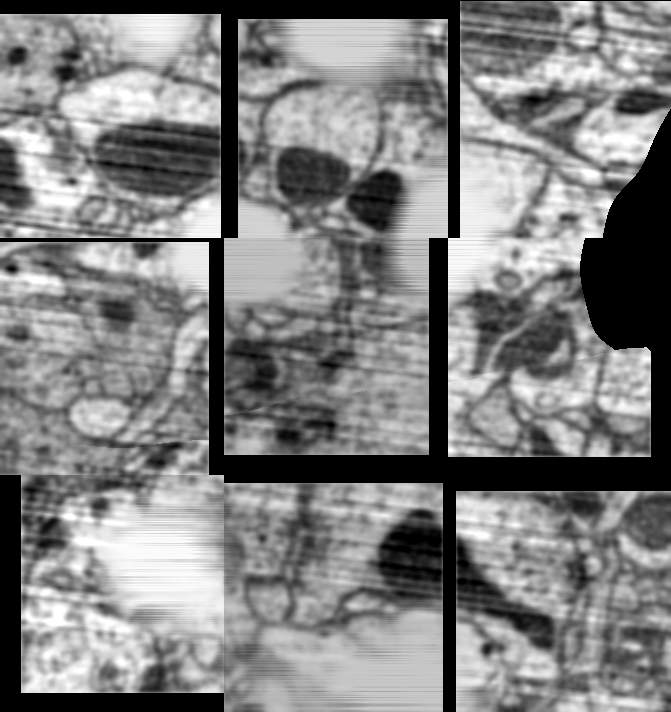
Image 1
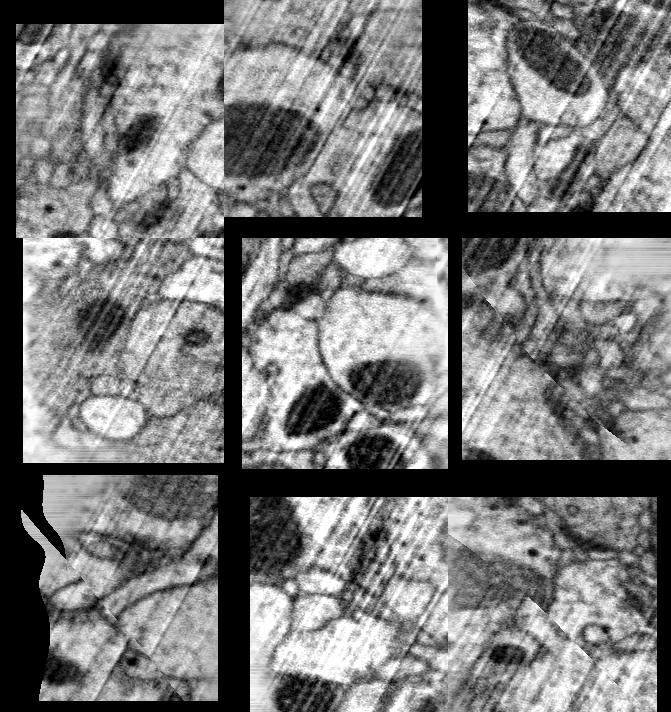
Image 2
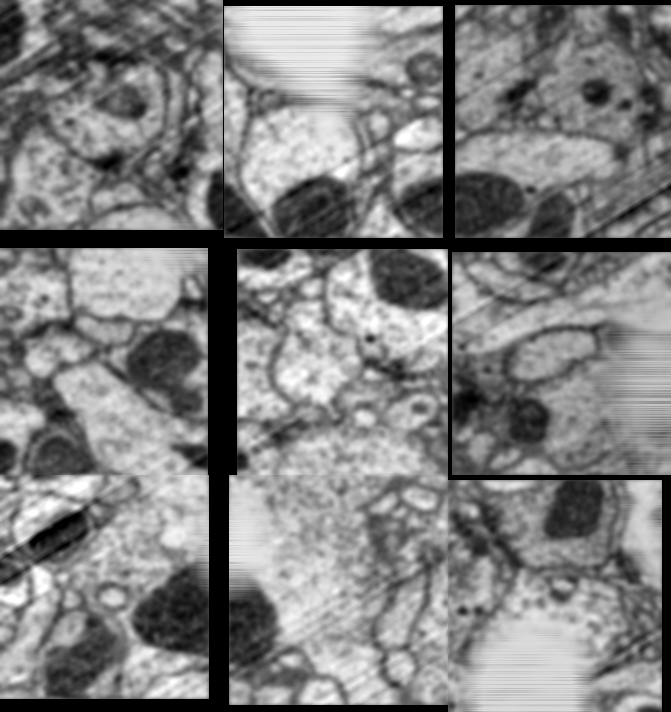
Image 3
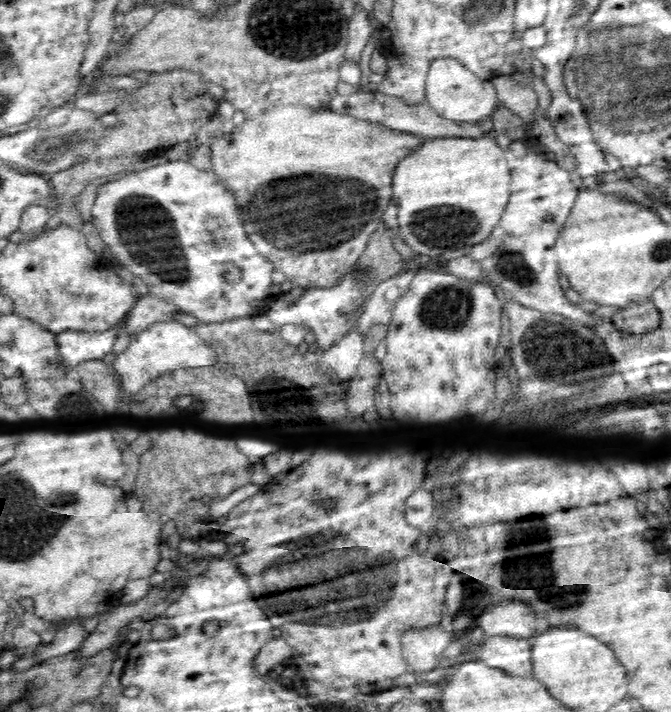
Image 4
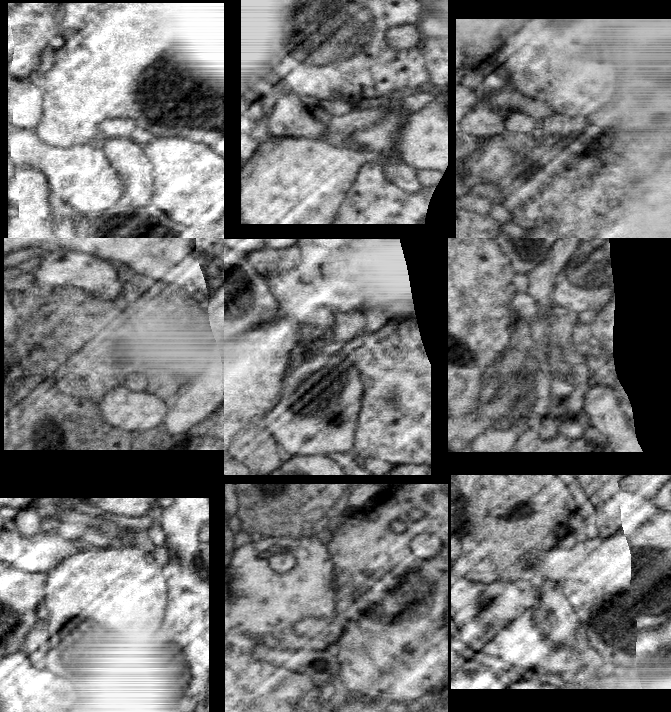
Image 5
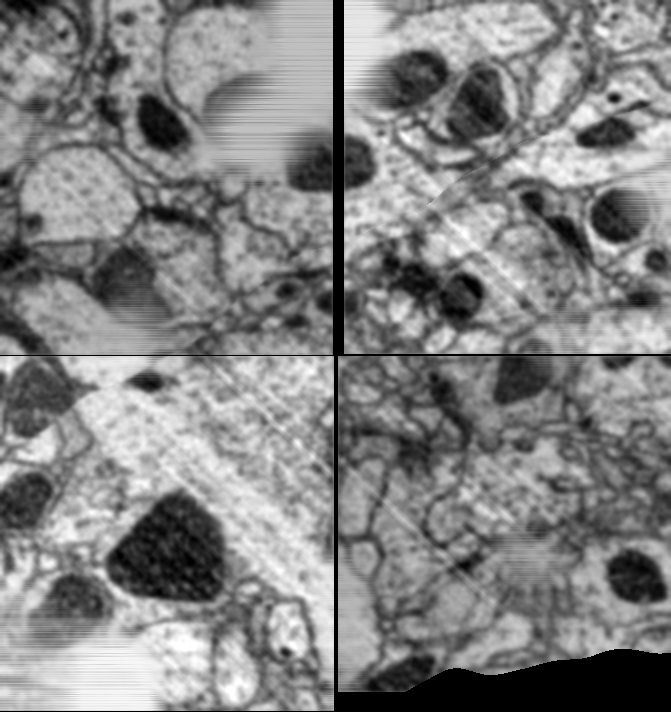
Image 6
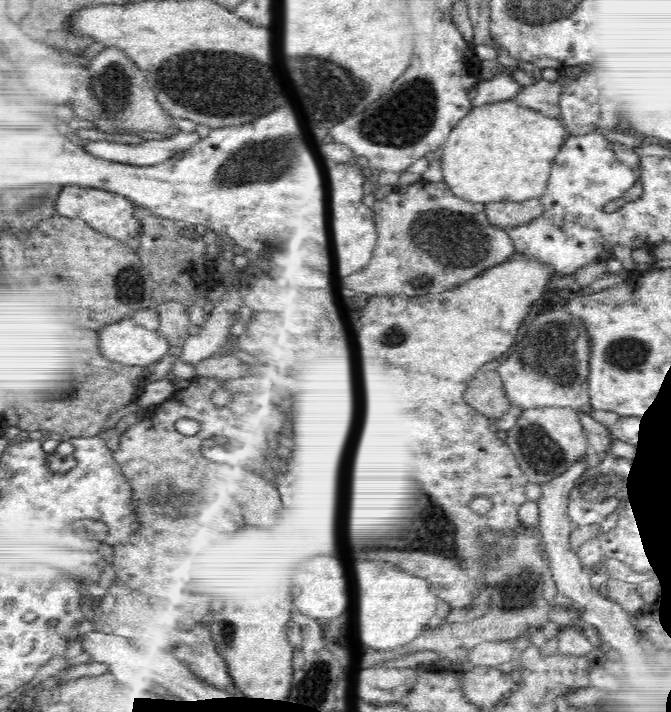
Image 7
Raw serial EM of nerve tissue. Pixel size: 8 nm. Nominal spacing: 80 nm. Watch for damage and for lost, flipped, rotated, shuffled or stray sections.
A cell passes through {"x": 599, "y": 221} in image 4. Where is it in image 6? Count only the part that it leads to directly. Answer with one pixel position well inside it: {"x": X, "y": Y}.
{"x": 73, "y": 194}

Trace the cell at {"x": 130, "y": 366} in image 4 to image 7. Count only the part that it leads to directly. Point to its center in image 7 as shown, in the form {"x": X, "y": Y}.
{"x": 112, "y": 215}

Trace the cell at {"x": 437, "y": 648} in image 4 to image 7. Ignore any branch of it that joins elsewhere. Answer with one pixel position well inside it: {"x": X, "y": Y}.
{"x": 263, "y": 503}

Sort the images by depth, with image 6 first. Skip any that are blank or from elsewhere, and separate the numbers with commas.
6, 3, 7, 5, 1, 2, 4

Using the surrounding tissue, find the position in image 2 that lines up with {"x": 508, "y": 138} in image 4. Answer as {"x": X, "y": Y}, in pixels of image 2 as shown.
{"x": 320, "y": 295}

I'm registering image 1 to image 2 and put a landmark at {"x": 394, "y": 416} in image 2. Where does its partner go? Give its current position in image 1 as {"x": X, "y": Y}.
{"x": 302, "y": 212}

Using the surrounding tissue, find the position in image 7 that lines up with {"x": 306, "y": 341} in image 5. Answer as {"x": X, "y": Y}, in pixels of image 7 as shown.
{"x": 541, "y": 290}

